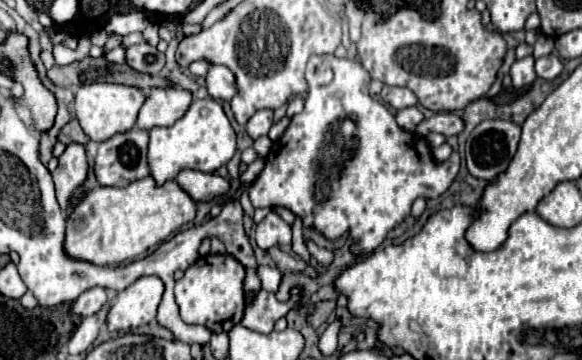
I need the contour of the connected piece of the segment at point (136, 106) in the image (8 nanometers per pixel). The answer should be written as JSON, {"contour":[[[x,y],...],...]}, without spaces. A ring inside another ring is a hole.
{"contour":[[[108,82],[86,84],[86,86],[80,86],[80,90],[76,92],[76,118],[82,130],[90,136],[90,140],[104,142],[118,132],[128,132],[136,124],[136,118],[144,100],[146,100],[146,94],[134,86],[120,86],[120,84],[108,84]]]}

